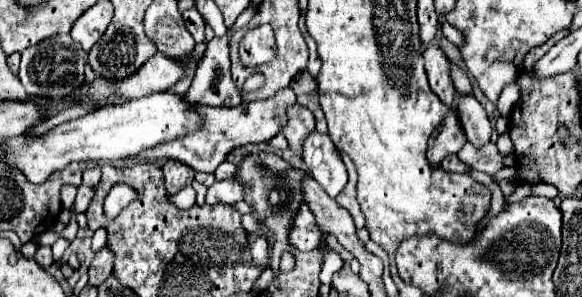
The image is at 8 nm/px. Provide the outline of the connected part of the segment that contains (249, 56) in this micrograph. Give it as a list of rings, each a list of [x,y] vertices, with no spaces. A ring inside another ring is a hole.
[[[262,25],[248,31],[239,44],[239,56],[245,66],[259,66],[276,57],[274,31],[270,25]]]

